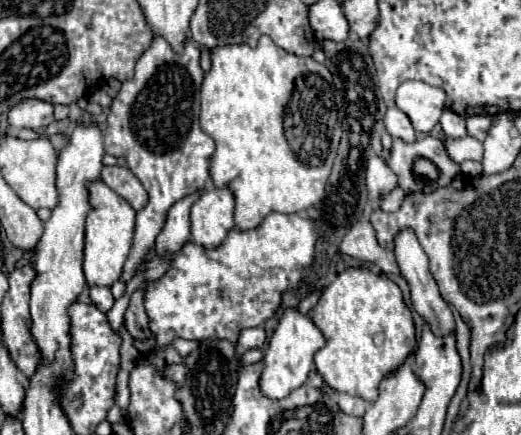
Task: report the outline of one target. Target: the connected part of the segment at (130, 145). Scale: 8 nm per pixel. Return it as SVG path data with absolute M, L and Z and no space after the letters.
M155 34L151 46L137 60L133 78L121 84L111 104L105 128L105 150L115 158L123 156L127 168L141 180L149 194L147 206L137 212L135 238L123 268L123 282L133 278L137 266L155 244L165 224L167 210L187 194L201 190L209 178L215 142L199 128L199 90L203 76L199 48L195 48L191 40L185 40L183 52L177 54L159 34Z

